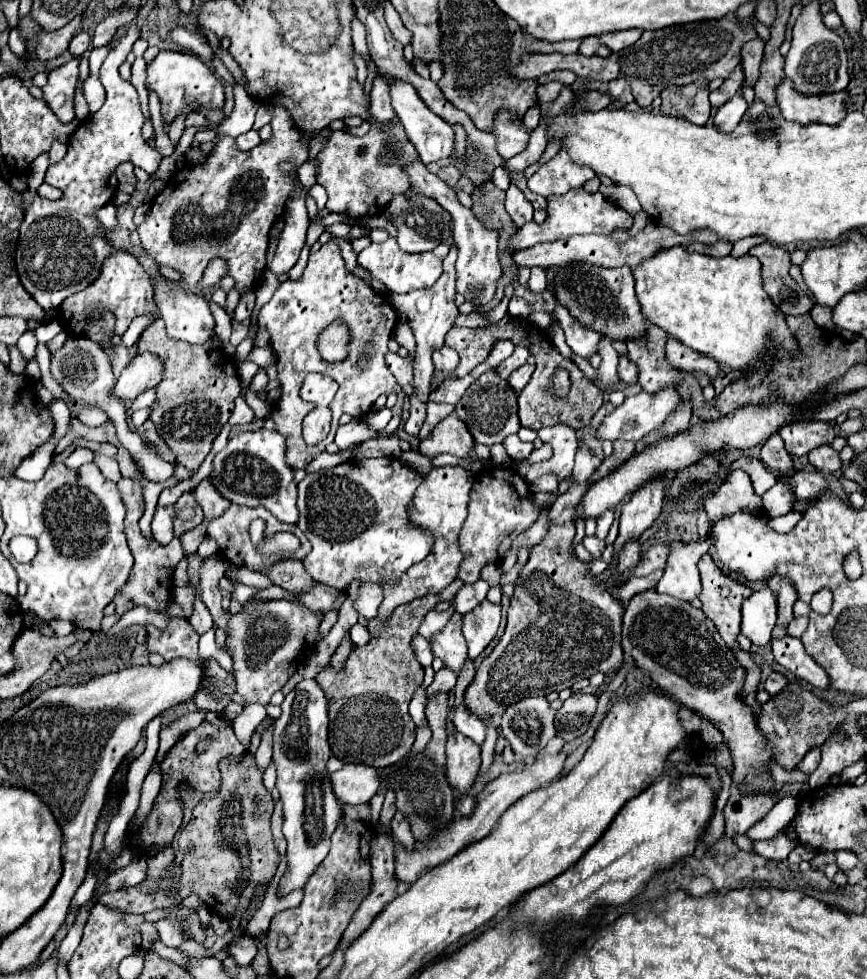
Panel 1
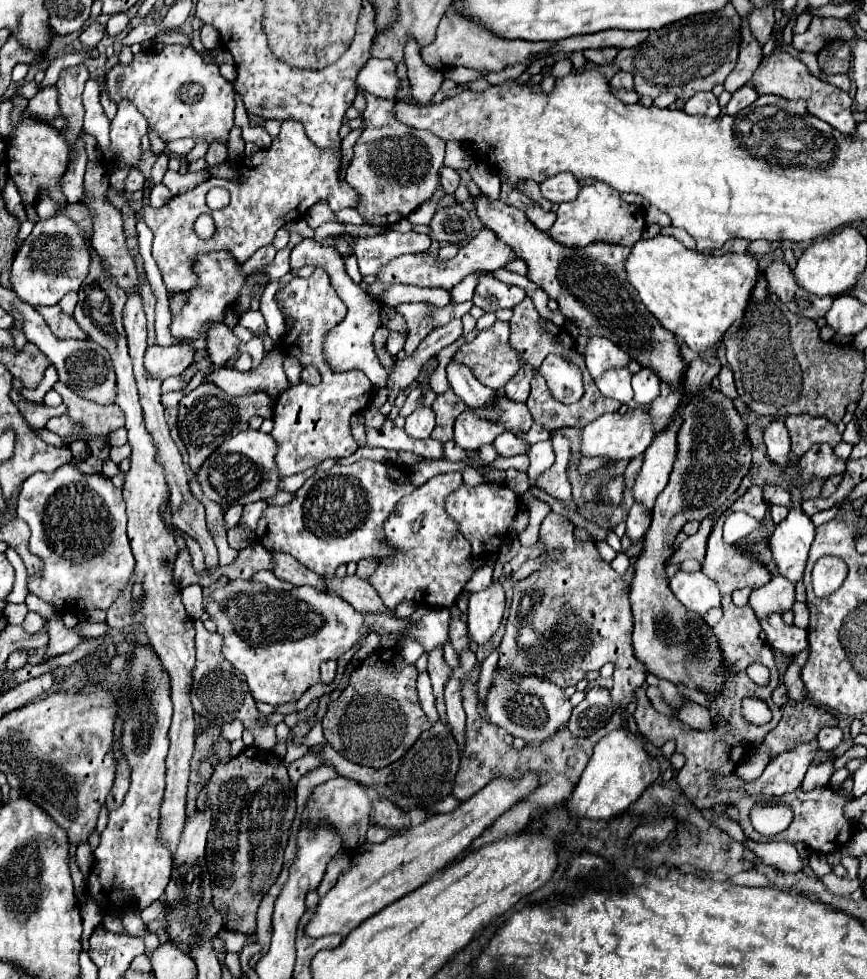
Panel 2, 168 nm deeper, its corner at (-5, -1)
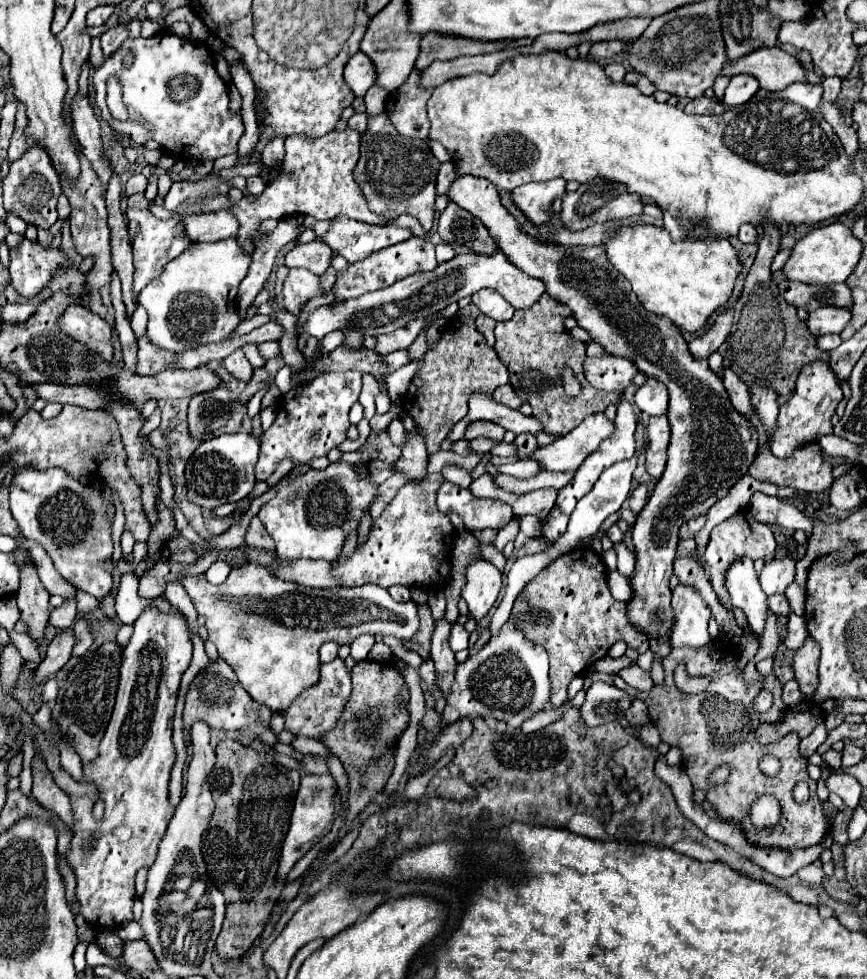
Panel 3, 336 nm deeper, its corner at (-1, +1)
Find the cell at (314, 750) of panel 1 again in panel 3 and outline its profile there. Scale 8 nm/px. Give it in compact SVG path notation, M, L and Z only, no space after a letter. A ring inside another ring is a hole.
M326 641L326 643L320 647L320 661L322 661L322 663L332 661L336 655L338 655L338 643L336 643L336 641Z

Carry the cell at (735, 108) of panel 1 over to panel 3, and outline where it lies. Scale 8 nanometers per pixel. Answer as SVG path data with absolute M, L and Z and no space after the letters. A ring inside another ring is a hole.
M734 75L726 87L726 93L724 93L724 99L722 103L726 107L736 107L736 105L742 105L746 103L756 91L760 89L758 85L758 79L752 77L752 75Z

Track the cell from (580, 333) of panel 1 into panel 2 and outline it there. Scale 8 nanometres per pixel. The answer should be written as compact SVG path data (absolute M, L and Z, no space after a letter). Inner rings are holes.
M590 337L584 357L592 379L602 375L608 367L624 367L630 361L626 351L622 351L620 347L616 347L616 343L604 337Z

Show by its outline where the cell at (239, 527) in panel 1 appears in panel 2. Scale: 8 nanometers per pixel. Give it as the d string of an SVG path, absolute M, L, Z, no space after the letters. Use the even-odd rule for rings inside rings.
M256 501L245 505L243 508L242 519L240 519L240 525L244 525L246 529L250 531L256 531L256 525L260 521L264 510L268 507L266 501Z

